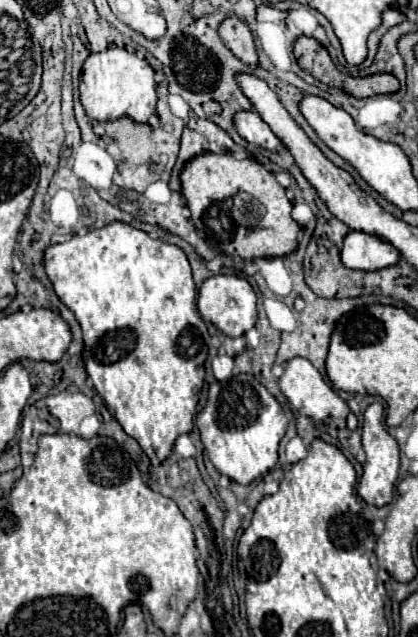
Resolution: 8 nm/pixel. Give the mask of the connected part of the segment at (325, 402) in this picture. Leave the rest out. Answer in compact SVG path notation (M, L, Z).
M293 357L291 361L287 361L287 367L285 367L283 375L279 377L279 389L283 391L283 395L289 399L291 407L299 415L305 415L313 421L323 421L323 423L327 423L335 429L347 427L345 421L347 421L347 415L349 415L349 405L335 393L335 389L331 385L327 385L323 381L321 373L305 357Z

